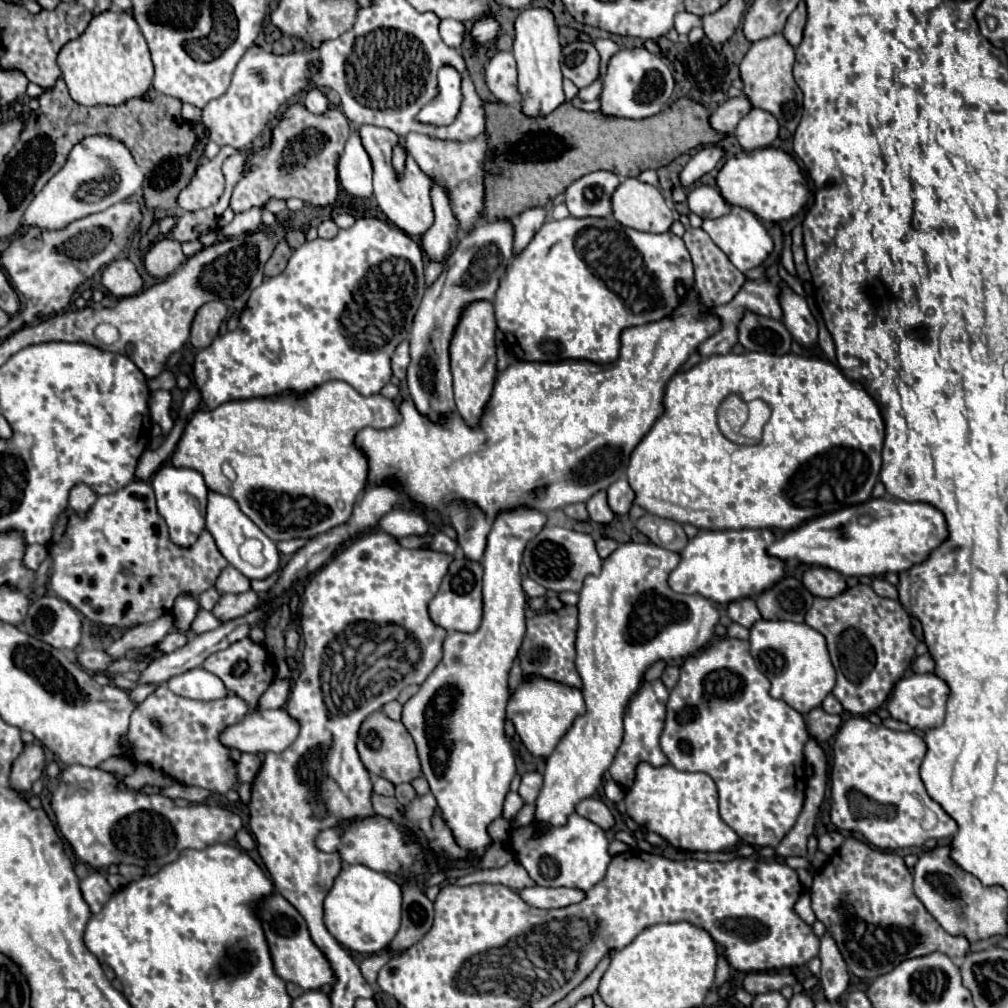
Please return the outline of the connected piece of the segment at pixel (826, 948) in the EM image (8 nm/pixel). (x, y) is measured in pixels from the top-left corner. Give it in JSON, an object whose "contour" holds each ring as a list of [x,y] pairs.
{"contour":[[[826,931],[820,937],[820,961],[822,961],[822,971],[820,971],[820,981],[824,987],[824,993],[828,1001],[836,1001],[848,987],[848,967],[842,959],[842,953],[834,941],[834,937]]]}

